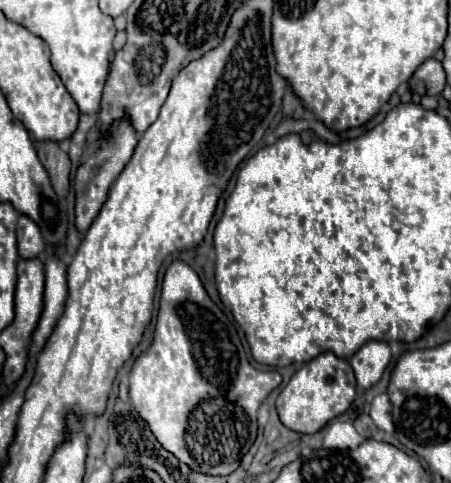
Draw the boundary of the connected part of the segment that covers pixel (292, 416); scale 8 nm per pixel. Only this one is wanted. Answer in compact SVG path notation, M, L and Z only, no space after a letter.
M323 352L315 360L303 364L289 384L281 390L277 398L277 412L281 422L299 432L299 434L315 434L329 420L341 416L355 398L355 376L353 368L347 360L337 358L333 352Z

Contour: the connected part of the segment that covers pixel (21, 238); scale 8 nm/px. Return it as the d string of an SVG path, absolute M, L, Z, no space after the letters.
M21 216L17 222L17 246L19 256L25 260L33 260L45 250L45 242L37 224L27 216Z

